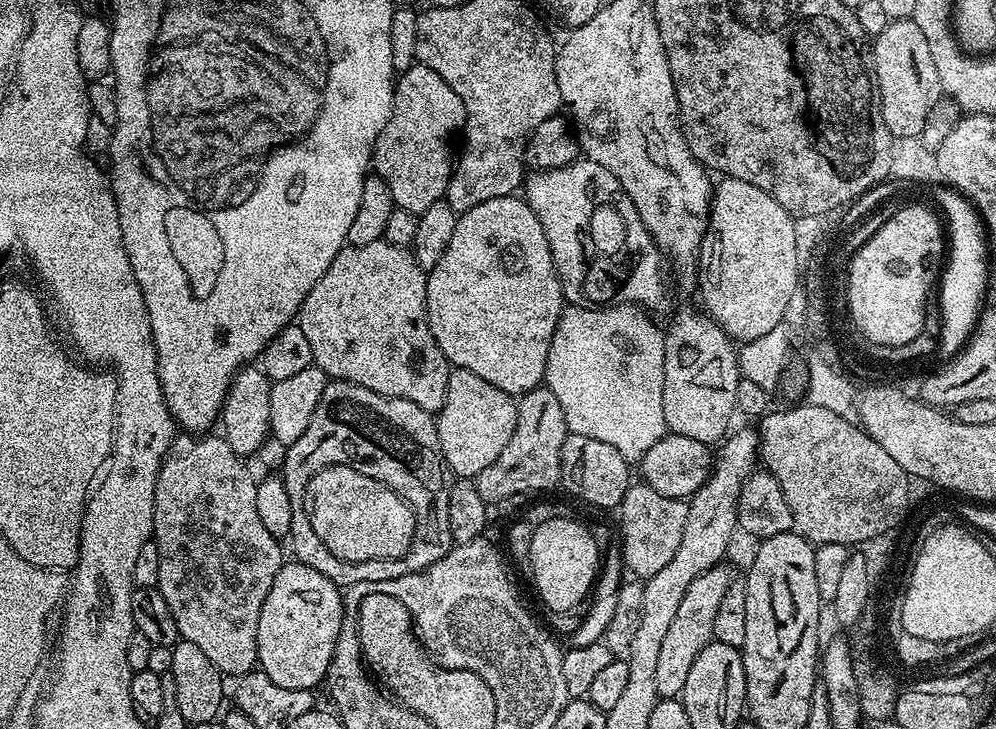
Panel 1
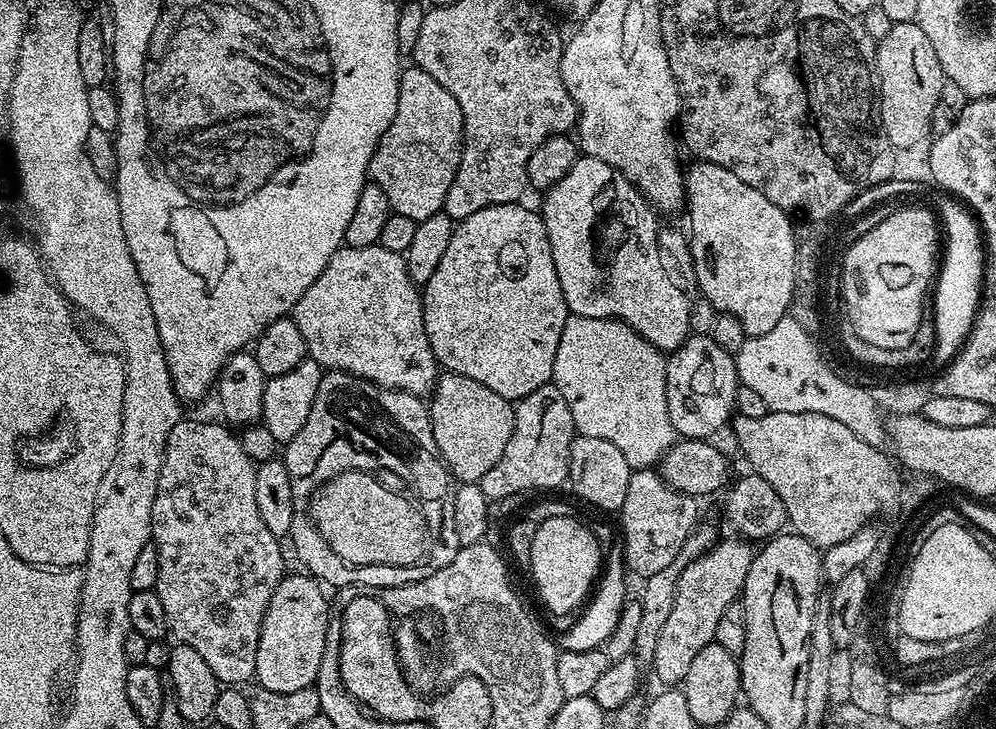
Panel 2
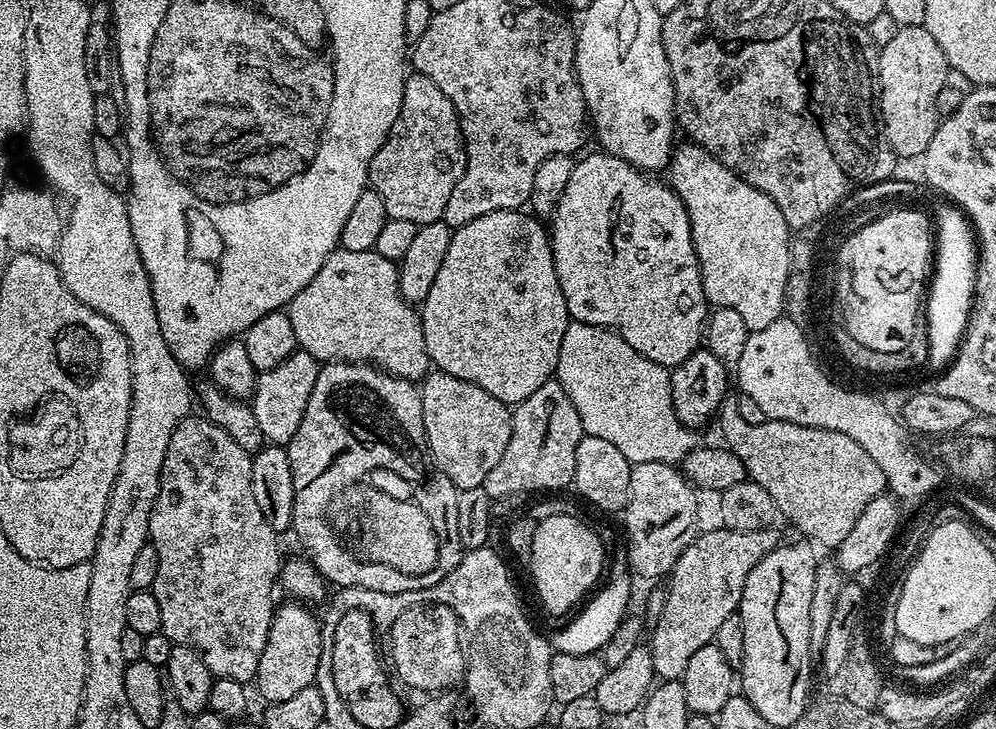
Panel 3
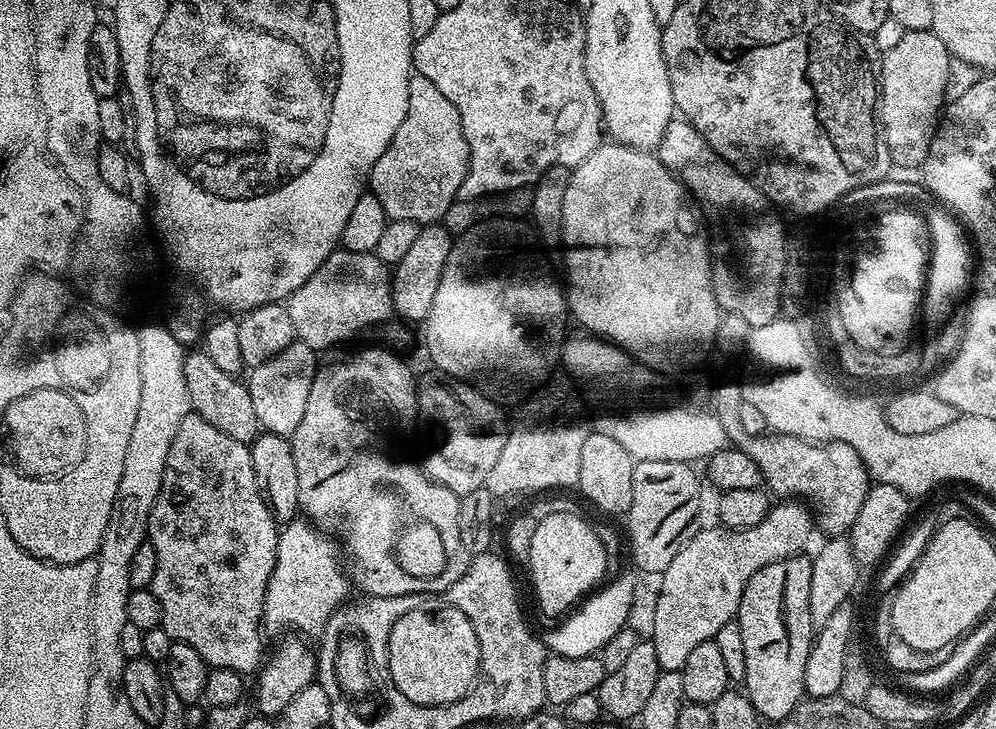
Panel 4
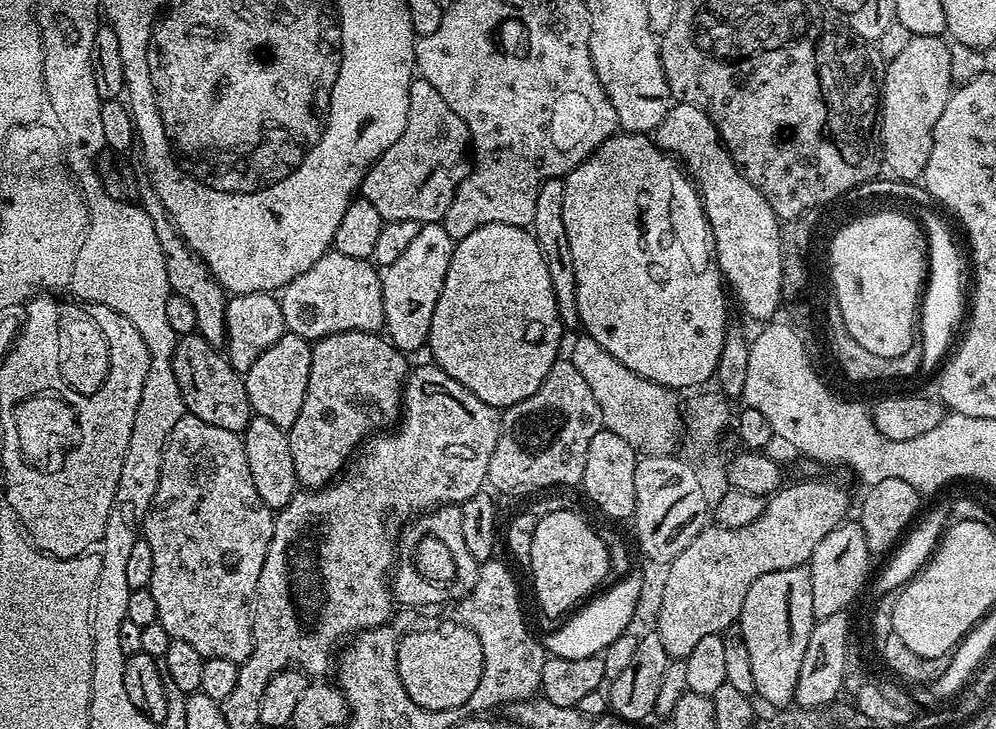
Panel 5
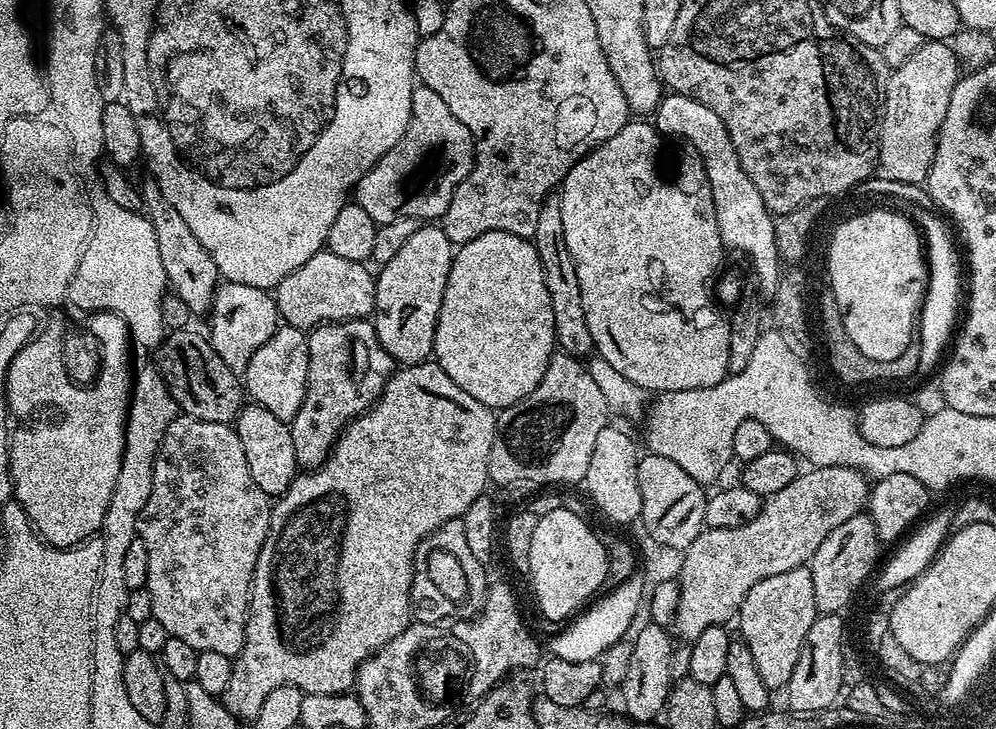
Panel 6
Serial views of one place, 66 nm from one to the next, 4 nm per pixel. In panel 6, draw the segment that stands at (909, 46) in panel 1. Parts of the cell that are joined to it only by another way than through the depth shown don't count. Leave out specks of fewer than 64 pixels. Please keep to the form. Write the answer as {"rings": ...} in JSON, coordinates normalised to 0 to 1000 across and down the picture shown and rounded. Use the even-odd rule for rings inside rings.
{"rings":[[[929,55],[906,91],[895,95],[892,102],[890,129],[886,139],[886,152],[882,159],[884,178],[883,240],[897,247],[900,252],[924,252],[931,248],[936,224],[940,215],[940,191],[944,187],[944,174],[950,162],[950,145],[954,145],[954,129],[958,129],[958,118],[964,111],[966,95],[955,59],[946,55]]]}

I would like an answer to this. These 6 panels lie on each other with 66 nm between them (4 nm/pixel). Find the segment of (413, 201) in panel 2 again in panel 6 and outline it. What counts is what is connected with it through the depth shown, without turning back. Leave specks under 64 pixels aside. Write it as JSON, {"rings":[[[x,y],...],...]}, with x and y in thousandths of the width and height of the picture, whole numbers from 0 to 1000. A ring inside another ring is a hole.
{"rings":[[[419,114],[412,129],[412,167],[404,189],[357,251],[355,277],[376,299],[379,310],[399,299],[438,305],[448,294],[456,261],[473,239],[475,224],[472,178],[456,162],[452,145],[437,123]]]}

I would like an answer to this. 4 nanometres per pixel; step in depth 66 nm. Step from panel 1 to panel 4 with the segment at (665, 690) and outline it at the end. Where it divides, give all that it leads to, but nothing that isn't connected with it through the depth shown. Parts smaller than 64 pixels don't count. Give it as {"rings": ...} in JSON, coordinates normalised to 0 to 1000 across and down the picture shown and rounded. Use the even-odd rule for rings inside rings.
{"rings":[[[802,684],[779,690],[772,695],[769,711],[756,724],[736,727],[718,722],[700,728],[689,749],[677,760],[673,776],[663,786],[665,815],[661,815],[661,837],[657,837],[657,864],[653,877],[666,920],[684,920],[689,903],[693,903],[700,886],[718,878],[729,853],[740,849],[745,815],[755,789],[765,782],[765,776],[808,756],[815,735],[815,722],[817,727],[817,708],[811,704],[812,693]]]}

